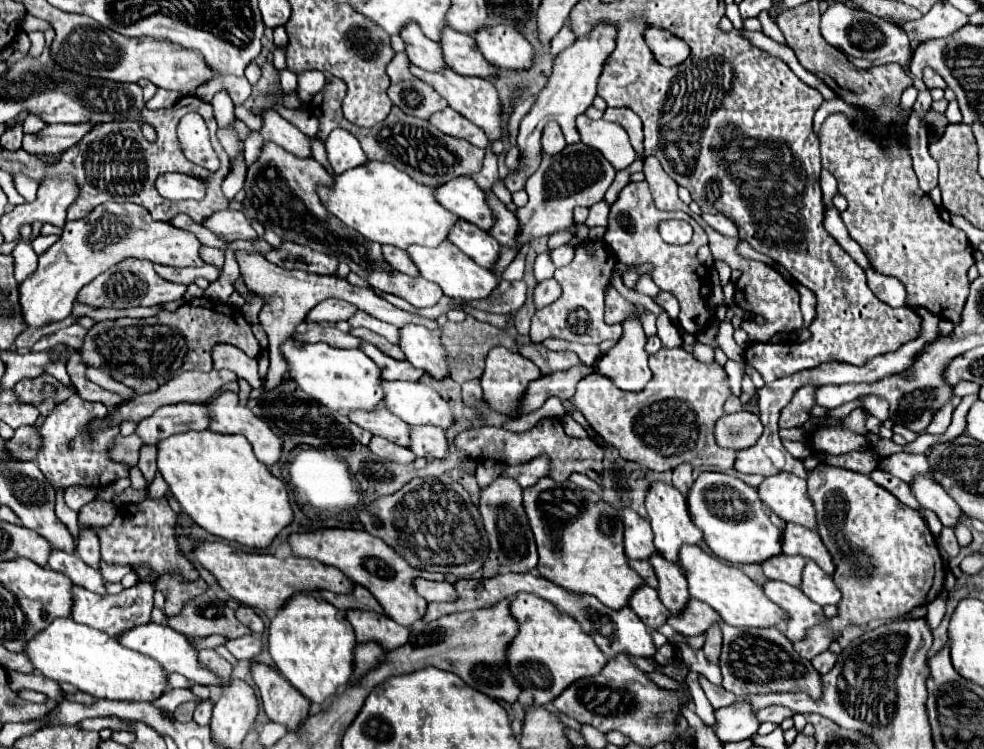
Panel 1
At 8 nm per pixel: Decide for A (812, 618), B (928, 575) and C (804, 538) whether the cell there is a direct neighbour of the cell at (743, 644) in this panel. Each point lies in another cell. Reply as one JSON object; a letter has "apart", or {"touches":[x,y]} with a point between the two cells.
{"A":{"touches":[786,636]},"B":{"touches":[799,653]},"C":"apart"}

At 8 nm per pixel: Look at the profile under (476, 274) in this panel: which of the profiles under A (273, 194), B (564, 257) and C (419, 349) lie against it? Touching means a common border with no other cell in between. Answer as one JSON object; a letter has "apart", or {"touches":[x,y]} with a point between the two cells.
{"A":{"touches":[433,282]},"B":"apart","C":"apart"}

